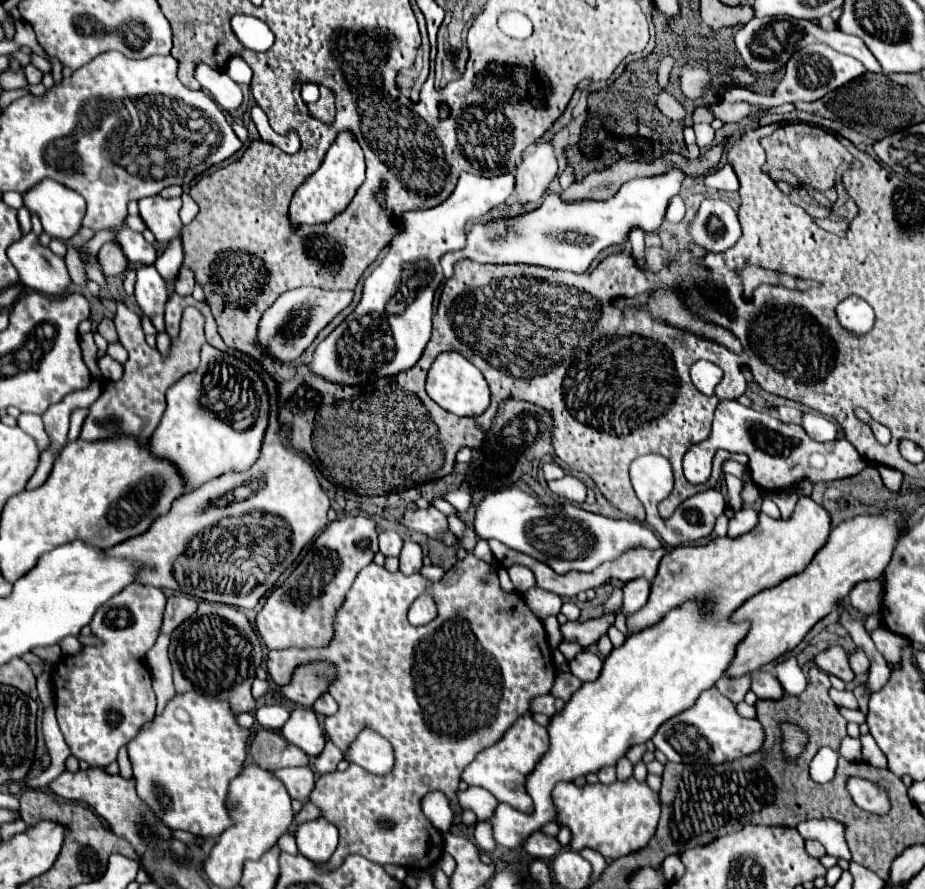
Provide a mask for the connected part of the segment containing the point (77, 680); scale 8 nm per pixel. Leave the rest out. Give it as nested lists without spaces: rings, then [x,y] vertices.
[[[130,584],[116,596],[112,596],[106,604],[98,608],[94,620],[90,622],[92,632],[104,642],[102,646],[86,646],[78,656],[62,658],[52,672],[54,688],[56,688],[56,718],[60,730],[64,734],[66,744],[72,754],[80,760],[86,760],[90,766],[108,766],[116,760],[118,750],[136,738],[138,728],[154,718],[156,712],[156,696],[152,690],[152,676],[144,664],[138,662],[146,654],[146,650],[156,642],[158,630],[162,624],[162,612],[166,606],[166,596],[160,588]]]

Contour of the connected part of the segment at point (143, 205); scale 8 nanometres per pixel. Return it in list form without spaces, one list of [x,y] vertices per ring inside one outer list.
[[[150,196],[150,198],[142,198],[138,206],[140,206],[140,216],[144,224],[156,236],[158,244],[166,244],[180,232],[182,228],[182,222],[178,216],[178,210],[182,206],[180,198],[166,200],[162,196]]]

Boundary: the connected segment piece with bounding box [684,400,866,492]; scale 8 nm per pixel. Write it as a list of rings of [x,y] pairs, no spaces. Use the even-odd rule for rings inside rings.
[[[720,400],[718,402],[710,438],[704,440],[704,442],[700,442],[700,444],[696,444],[696,446],[692,446],[686,452],[686,456],[684,456],[684,476],[686,476],[686,480],[690,484],[702,484],[702,482],[706,482],[710,478],[713,458],[718,448],[746,454],[750,458],[748,468],[750,468],[752,482],[756,486],[760,486],[764,492],[782,492],[782,490],[788,490],[788,488],[796,486],[802,480],[810,480],[810,482],[832,482],[832,480],[838,480],[838,478],[856,476],[856,474],[860,474],[866,468],[864,458],[856,452],[856,448],[848,440],[838,438],[838,440],[822,442],[822,444],[820,442],[814,442],[814,440],[810,440],[806,436],[806,432],[798,424],[784,424],[784,422],[780,422],[780,420],[768,416],[768,414],[756,412],[756,410],[748,408],[748,406],[742,406],[736,400]]]

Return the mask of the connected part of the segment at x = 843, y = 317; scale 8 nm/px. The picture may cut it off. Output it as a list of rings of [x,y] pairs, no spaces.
[[[858,296],[846,298],[838,308],[836,308],[838,322],[842,324],[844,330],[848,330],[852,336],[864,336],[868,330],[874,326],[874,312]]]

